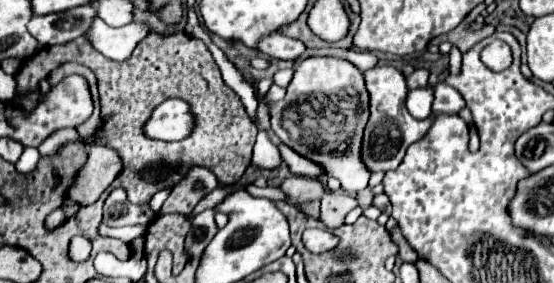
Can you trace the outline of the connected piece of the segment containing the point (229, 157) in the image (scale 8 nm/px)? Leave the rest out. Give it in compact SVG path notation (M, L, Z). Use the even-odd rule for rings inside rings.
M150 34L134 48L134 54L126 62L114 62L104 54L98 54L86 38L76 38L74 42L38 50L32 58L28 58L16 74L18 90L24 92L36 88L40 78L46 78L56 66L70 60L88 66L98 78L104 120L104 130L98 140L120 152L124 166L116 180L122 188L130 182L130 190L126 190L128 200L148 200L160 188L180 182L192 164L210 168L218 176L220 184L236 182L248 168L254 146L254 122L248 118L234 90L224 84L220 68L200 38L188 34L160 38ZM166 98L184 98L194 110L194 130L186 140L158 142L146 138L142 130L144 122L150 120L154 106L162 104ZM238 142L242 142L242 150L238 150ZM146 158L152 162L156 160L156 166L146 166ZM174 176L180 178L174 180Z

